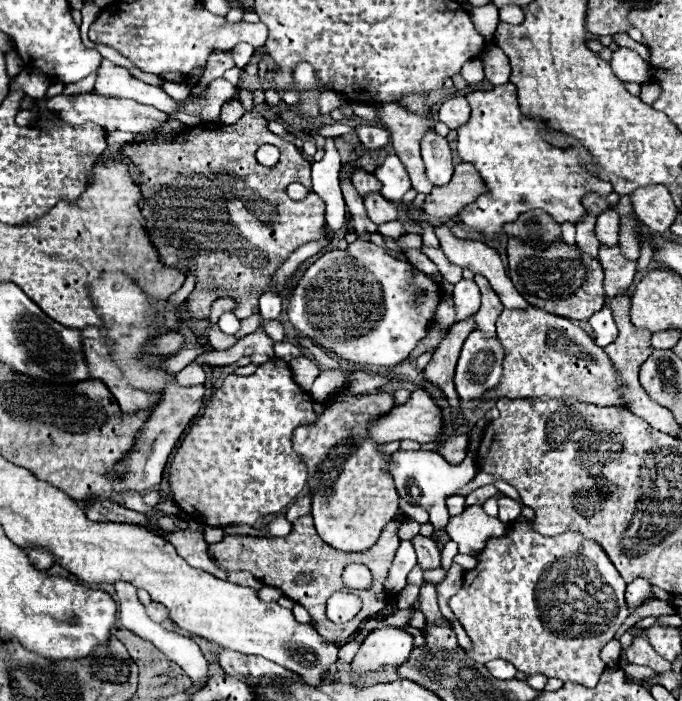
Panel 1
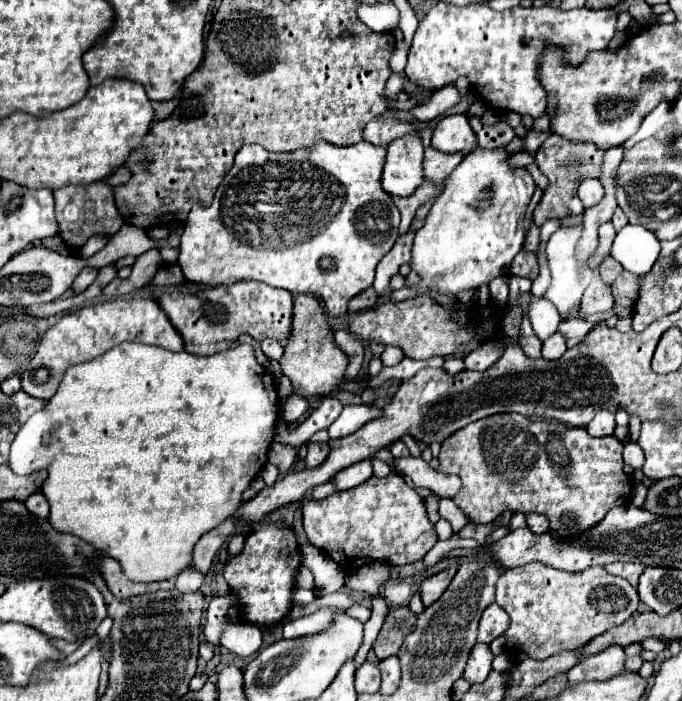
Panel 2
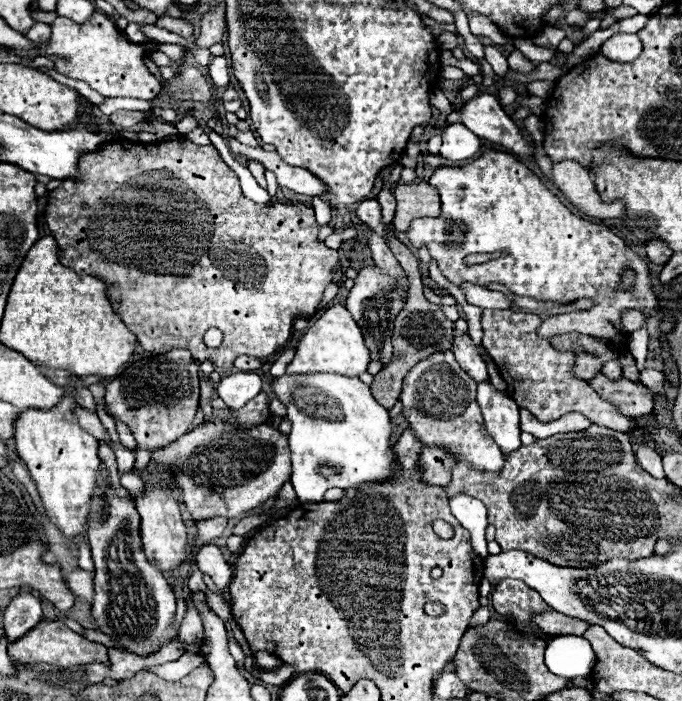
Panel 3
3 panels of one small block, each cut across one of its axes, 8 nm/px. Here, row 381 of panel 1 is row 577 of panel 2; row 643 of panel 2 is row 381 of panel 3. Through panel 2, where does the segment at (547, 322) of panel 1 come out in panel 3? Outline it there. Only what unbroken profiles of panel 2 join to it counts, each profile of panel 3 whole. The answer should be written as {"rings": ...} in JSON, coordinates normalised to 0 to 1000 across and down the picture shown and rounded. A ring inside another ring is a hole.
{"rings":[[[754,439],[707,442],[707,471],[710,471],[707,491],[716,496],[736,539],[745,548],[742,562],[754,568],[762,582],[777,585],[792,602],[815,599],[833,588],[850,588],[877,608],[903,616],[918,616],[933,625],[941,622],[930,596],[909,591],[906,582],[891,571],[886,571],[883,565],[877,565],[877,559],[859,542],[842,536],[842,516],[848,505],[818,502],[804,485],[792,482],[789,479],[792,462],[795,462],[792,451]]]}

